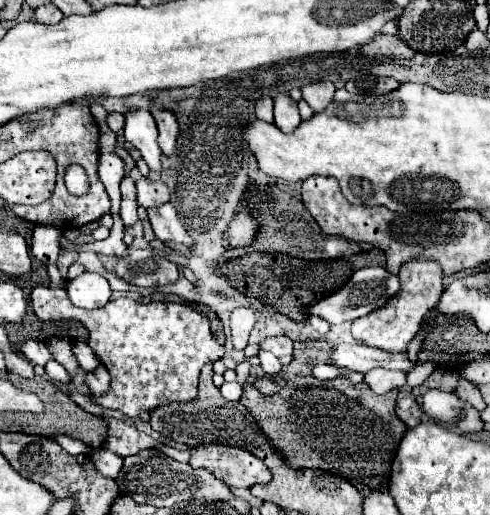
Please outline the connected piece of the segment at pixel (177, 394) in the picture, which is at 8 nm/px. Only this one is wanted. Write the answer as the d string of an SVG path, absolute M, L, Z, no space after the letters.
M35 287L31 293L31 305L35 315L42 321L75 320L81 321L89 331L89 347L97 355L97 359L107 367L111 375L111 387L103 395L93 395L93 401L107 409L117 409L133 421L141 419L141 413L149 413L159 405L169 405L173 401L187 403L197 397L199 373L205 363L213 363L225 355L221 343L217 343L209 329L209 319L195 311L187 303L137 303L133 299L117 299L109 301L101 309L79 309L69 297L67 289L51 289L51 287Z

